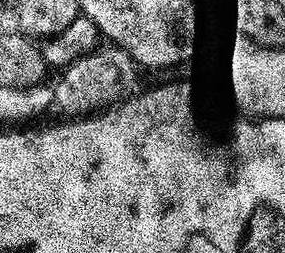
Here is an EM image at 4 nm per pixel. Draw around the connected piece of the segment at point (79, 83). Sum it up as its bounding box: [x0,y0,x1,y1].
[53,45,134,119]

